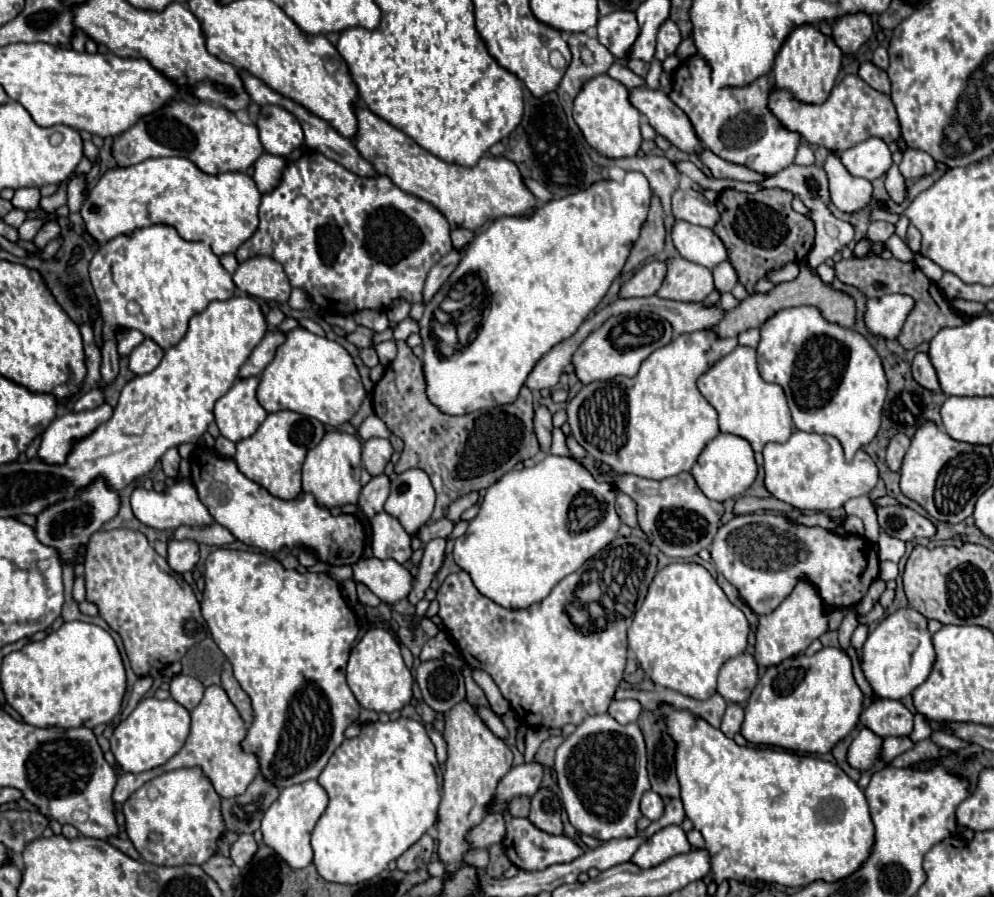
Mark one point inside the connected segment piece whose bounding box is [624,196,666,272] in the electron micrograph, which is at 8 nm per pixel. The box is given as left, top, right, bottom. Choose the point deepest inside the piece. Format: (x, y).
(651, 241)

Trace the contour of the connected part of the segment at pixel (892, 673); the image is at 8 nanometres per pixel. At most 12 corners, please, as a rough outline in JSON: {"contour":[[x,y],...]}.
{"contour":[[914,608],[864,642],[876,696],[900,700],[928,678],[936,652]]}

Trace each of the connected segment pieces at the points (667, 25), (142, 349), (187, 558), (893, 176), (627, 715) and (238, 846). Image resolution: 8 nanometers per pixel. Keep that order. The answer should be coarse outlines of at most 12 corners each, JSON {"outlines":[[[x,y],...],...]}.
{"outlines":[[[672,20],[660,26],[656,60],[676,52],[682,36]],[[150,338],[130,354],[134,374],[152,372],[164,350]],[[172,540],[168,564],[184,574],[198,562],[194,540]],[[894,164],[886,174],[886,190],[894,202],[906,194],[904,176]],[[614,700],[608,714],[620,724],[636,722],[638,700]],[[242,834],[230,848],[238,868],[246,868],[258,844],[252,834]]]}

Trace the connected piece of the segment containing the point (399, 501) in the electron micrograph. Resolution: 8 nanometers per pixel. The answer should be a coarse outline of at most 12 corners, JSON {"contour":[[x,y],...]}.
{"contour":[[406,470],[392,480],[384,504],[408,534],[434,510],[426,472]]}

